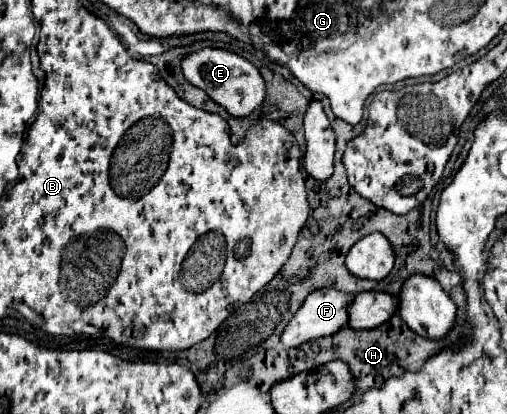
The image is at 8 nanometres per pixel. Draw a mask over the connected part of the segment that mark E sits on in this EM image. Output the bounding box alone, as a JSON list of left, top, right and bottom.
[182,48,266,118]

